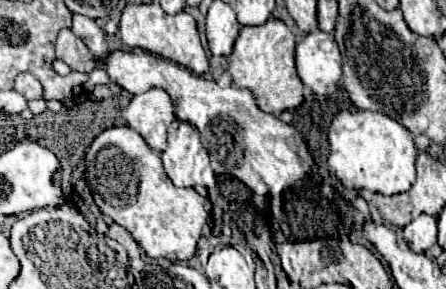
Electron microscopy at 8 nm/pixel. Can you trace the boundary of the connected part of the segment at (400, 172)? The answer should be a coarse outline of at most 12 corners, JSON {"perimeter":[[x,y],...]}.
{"perimeter":[[340,112],[328,166],[346,188],[410,190],[416,144],[382,112]]}

